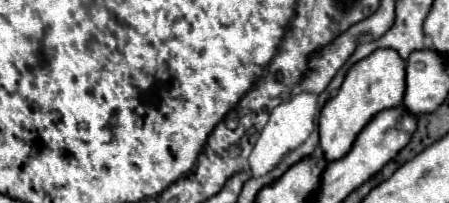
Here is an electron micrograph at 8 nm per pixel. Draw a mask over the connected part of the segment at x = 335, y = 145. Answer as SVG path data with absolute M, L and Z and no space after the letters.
M376 49L366 59L352 65L348 71L340 91L336 97L332 97L320 113L318 129L320 129L320 149L326 161L336 161L344 157L356 135L364 129L364 125L382 109L392 109L402 103L406 91L406 61L398 57L394 49Z

